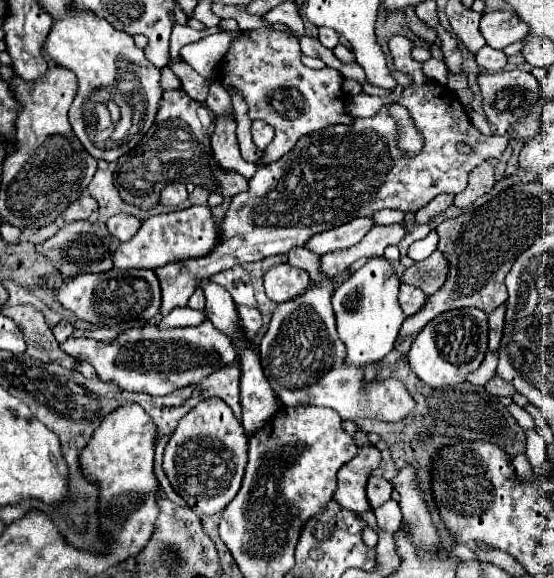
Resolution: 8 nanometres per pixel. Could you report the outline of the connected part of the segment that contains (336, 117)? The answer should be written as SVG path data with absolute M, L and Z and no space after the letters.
M270 27L246 31L230 45L222 59L222 71L218 73L220 83L230 83L242 99L248 103L248 117L262 119L276 127L274 141L266 147L262 163L272 163L294 149L302 135L322 131L334 123L352 123L344 111L342 75L332 69L310 69L302 63L300 43L294 35L282 33Z

